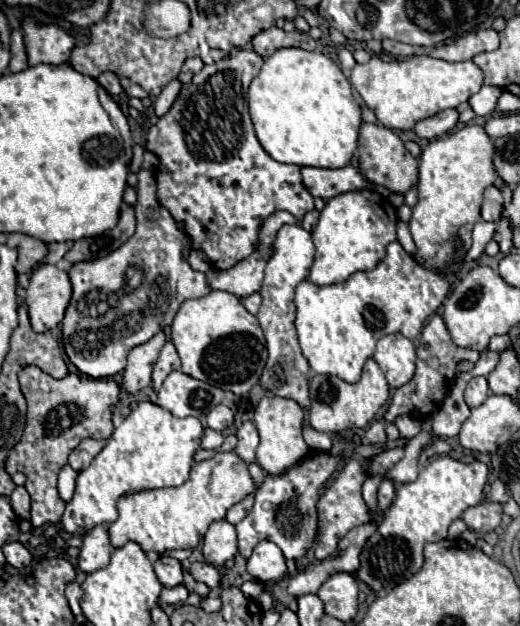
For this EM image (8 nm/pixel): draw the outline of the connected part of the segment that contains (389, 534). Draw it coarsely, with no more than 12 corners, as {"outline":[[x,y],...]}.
{"outline":[[451,457],[399,485],[355,579],[377,595],[413,577],[423,545],[483,503],[489,469]]}

